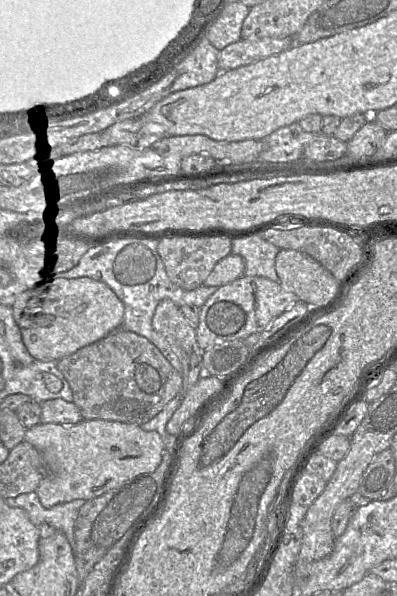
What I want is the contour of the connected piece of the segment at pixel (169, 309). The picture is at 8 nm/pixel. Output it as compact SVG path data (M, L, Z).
M170 299L157 305L153 328L168 341L182 365L182 396L200 379L203 350L196 339L196 330L189 324L180 307Z

